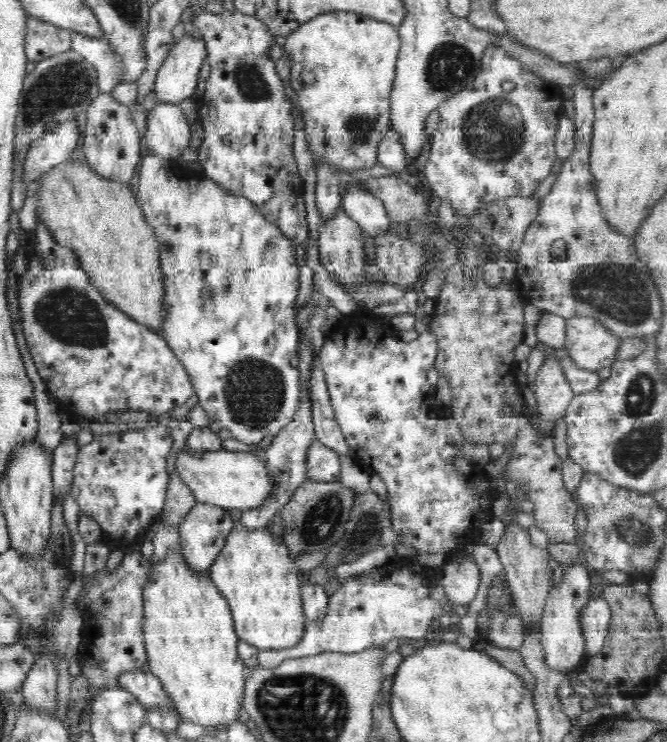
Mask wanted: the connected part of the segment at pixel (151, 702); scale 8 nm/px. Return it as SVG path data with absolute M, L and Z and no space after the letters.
M130 672L118 676L118 686L130 691L146 708L171 708L175 711L174 701L162 687L162 681L151 673Z

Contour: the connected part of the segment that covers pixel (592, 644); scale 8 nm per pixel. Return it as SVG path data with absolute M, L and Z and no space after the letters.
M602 597L592 598L581 613L581 626L586 639L586 653L590 657L601 652L604 638L609 632L611 609Z

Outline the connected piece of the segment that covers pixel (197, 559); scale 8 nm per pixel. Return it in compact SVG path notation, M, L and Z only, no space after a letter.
M196 502L191 506L179 526L179 539L182 556L185 557L190 568L194 568L194 571L198 572L198 575L209 574L211 564L214 564L215 556L221 551L234 523L228 509L222 508L220 505Z

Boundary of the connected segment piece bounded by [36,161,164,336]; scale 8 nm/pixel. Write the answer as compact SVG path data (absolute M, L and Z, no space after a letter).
M62 161L46 172L36 186L38 190L38 218L43 226L50 231L53 240L62 247L74 251L83 271L87 272L90 282L116 308L122 309L138 323L163 336L163 274L160 265L160 248L152 225L146 221L140 204L136 204L134 192L128 184L115 180L107 180L99 176L90 164L74 164Z

